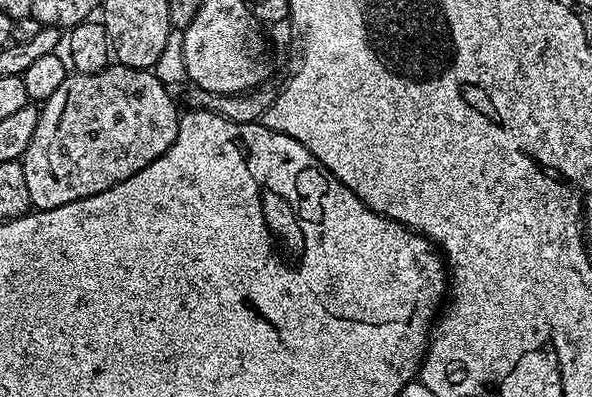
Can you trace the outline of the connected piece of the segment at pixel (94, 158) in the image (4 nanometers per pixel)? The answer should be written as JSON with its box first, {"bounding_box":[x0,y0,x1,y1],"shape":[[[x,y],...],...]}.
{"bounding_box":[22,65,180,211],"shape":[[[108,65],[95,75],[68,74],[53,97],[42,100],[33,141],[22,157],[25,185],[29,188],[32,208],[40,211],[57,209],[133,177],[145,165],[157,161],[173,145],[179,132],[180,108],[175,108],[167,87],[154,70],[138,71],[136,67]]]}

